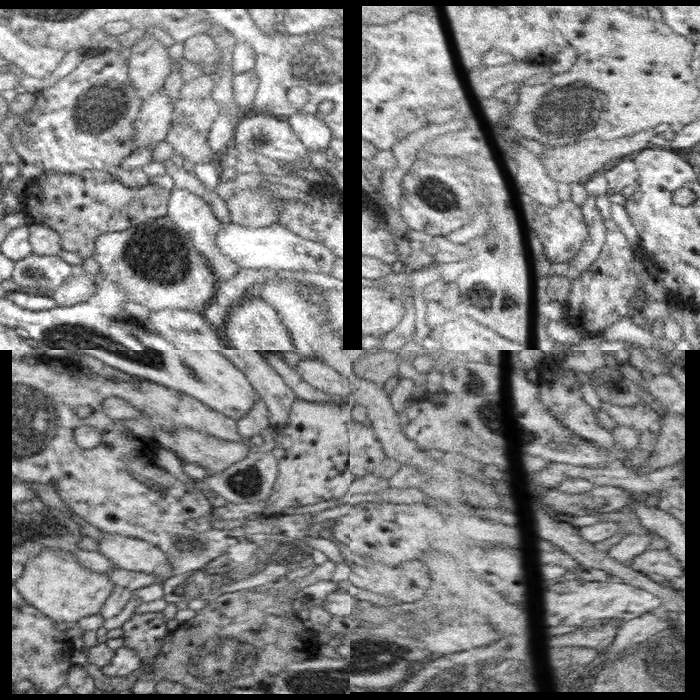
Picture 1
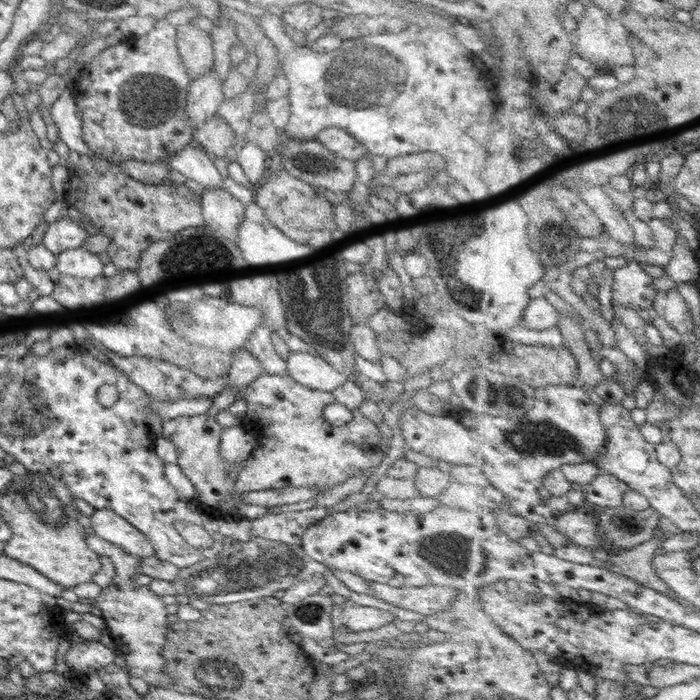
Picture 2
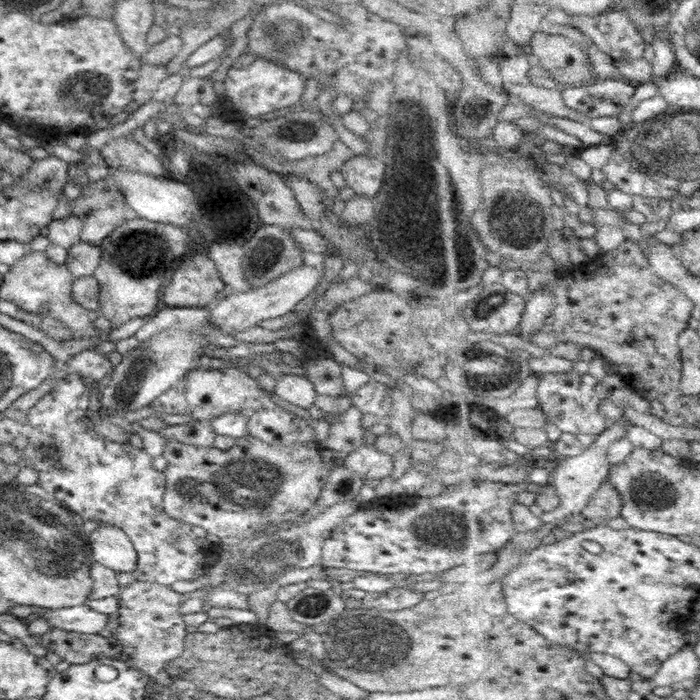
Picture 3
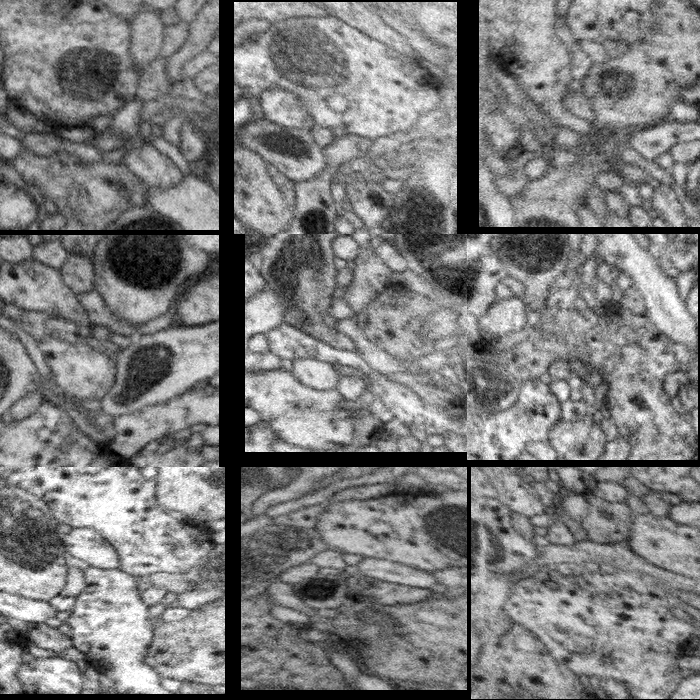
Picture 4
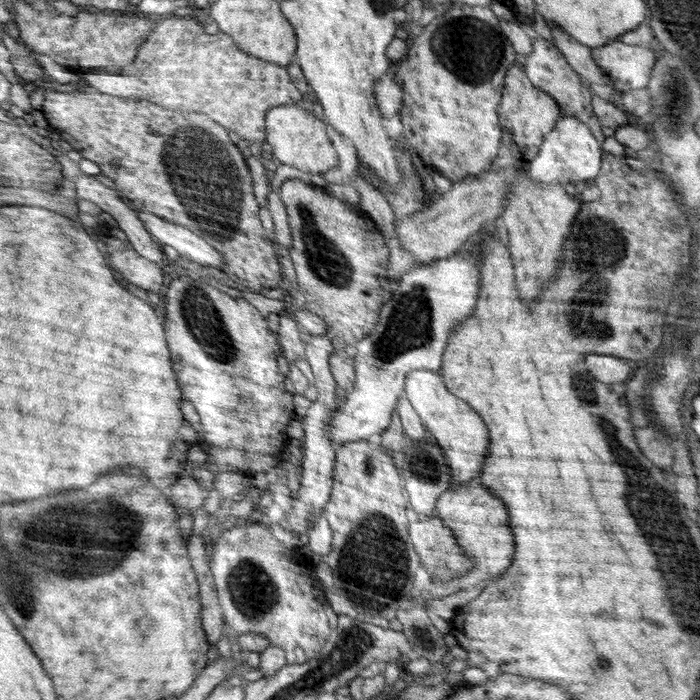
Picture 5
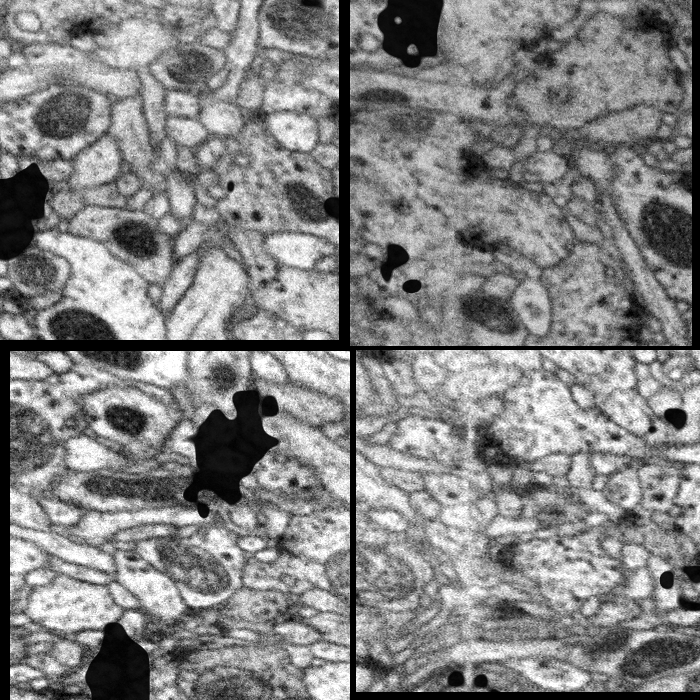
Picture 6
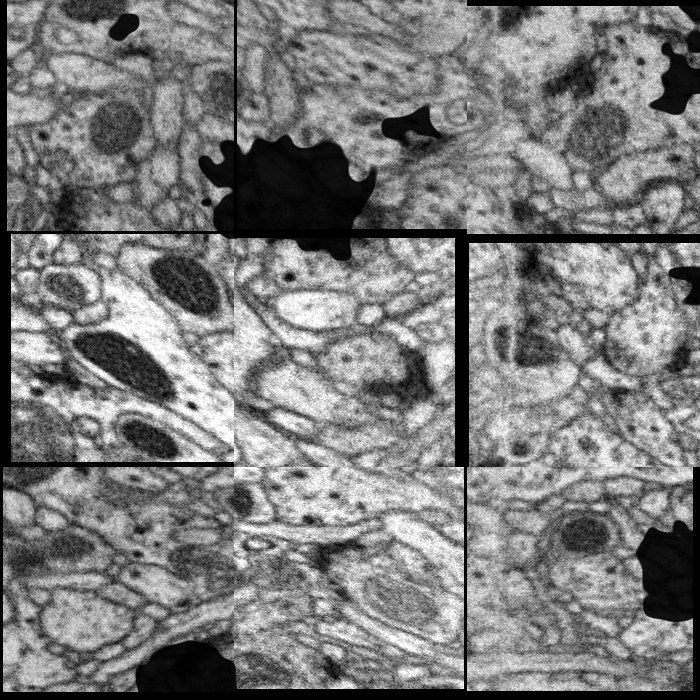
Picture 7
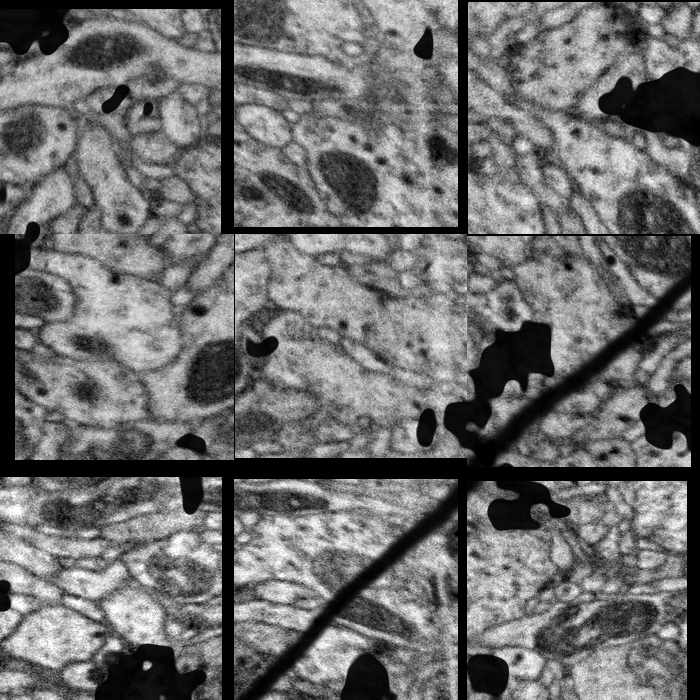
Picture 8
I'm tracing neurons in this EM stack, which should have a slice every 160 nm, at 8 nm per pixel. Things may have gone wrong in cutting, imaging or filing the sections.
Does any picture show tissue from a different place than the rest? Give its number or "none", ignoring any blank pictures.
5

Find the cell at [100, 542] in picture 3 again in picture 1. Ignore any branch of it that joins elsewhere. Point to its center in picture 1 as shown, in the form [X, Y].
[135, 555]

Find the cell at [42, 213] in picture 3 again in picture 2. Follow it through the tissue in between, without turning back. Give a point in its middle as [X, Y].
[65, 234]

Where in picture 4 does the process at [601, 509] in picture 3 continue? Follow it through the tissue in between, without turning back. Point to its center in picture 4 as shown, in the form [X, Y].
[610, 522]

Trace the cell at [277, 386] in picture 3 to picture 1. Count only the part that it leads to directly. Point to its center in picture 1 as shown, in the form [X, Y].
[319, 377]

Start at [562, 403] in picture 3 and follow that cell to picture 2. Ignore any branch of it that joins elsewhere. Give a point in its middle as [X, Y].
[630, 457]

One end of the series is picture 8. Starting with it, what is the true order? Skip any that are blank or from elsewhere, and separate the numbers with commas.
8, 6, 7, 1, 2, 4, 3

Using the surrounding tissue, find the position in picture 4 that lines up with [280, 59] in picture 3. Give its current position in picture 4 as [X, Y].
[301, 71]

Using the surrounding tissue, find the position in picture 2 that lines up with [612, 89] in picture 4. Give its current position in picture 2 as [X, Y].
[628, 128]

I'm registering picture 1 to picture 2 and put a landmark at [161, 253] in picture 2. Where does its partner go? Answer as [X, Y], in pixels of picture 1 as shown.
[121, 246]

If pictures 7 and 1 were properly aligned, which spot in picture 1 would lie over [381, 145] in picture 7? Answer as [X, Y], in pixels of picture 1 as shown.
[371, 107]

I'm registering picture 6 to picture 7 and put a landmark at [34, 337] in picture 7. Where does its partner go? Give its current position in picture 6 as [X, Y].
[0, 320]

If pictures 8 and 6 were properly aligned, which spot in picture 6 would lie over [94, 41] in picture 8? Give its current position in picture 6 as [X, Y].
[122, 37]

